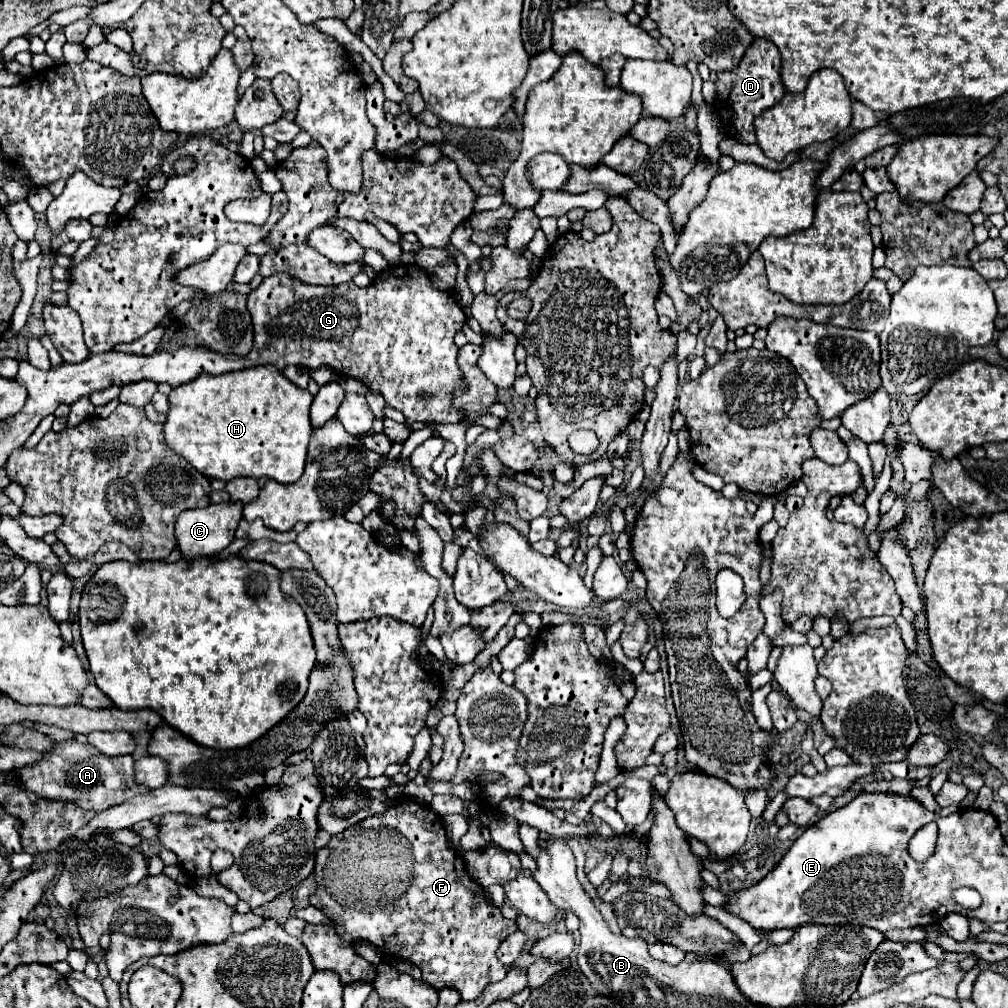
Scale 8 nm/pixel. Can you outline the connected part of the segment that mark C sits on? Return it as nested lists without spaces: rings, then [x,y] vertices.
[[[228,501],[228,503],[218,503],[218,505],[208,505],[206,509],[188,509],[178,515],[176,519],[176,537],[178,537],[178,547],[182,553],[192,559],[196,555],[218,555],[222,549],[226,549],[232,539],[234,531],[242,519],[242,507],[244,503],[240,501]]]

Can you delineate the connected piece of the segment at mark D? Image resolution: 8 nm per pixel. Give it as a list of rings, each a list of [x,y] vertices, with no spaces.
[[[754,39],[754,43],[748,47],[746,57],[742,59],[740,67],[736,71],[718,73],[718,93],[730,93],[730,137],[742,143],[756,143],[754,135],[754,119],[774,103],[778,103],[786,89],[782,83],[782,59],[776,49],[776,45],[768,39]]]

